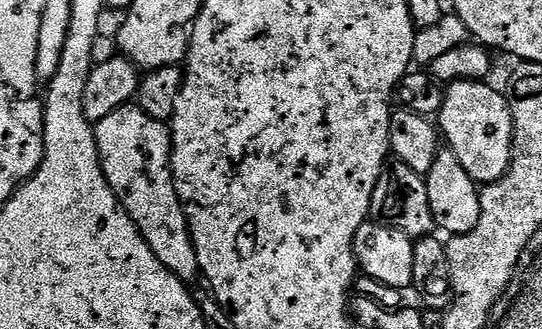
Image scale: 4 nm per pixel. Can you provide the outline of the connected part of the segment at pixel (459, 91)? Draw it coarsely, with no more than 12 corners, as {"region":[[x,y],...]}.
{"region":[[488,81],[443,88],[438,131],[478,185],[512,163],[512,110]]}

